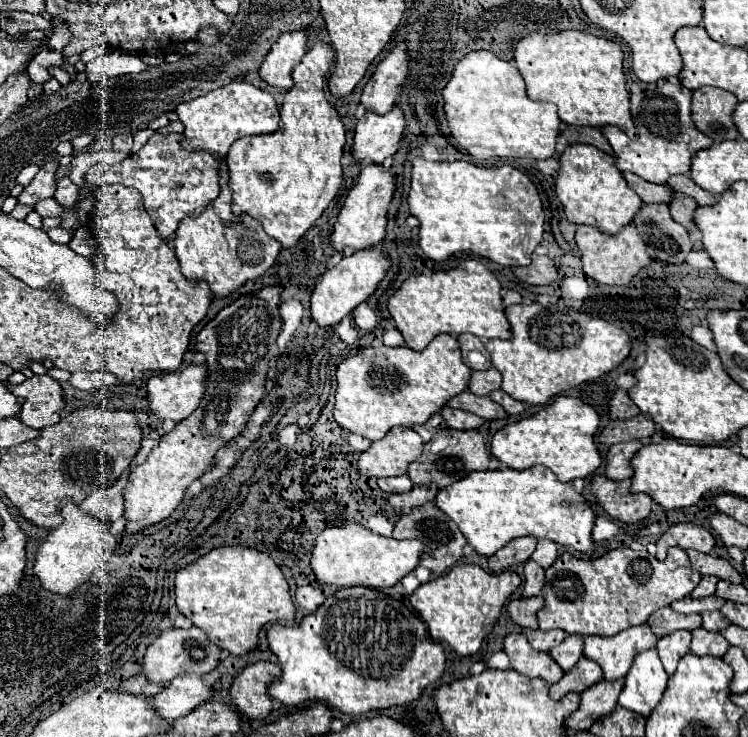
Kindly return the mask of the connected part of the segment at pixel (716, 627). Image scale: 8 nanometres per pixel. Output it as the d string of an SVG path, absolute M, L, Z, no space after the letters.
M707 611L707 613L701 613L701 617L703 617L703 627L707 631L721 631L727 625L731 625L731 621L725 619L721 611Z

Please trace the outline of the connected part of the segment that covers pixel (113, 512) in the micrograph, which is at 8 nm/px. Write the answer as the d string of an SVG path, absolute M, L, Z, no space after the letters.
M125 471L111 487L99 489L97 493L89 495L89 497L81 503L83 511L89 511L89 513L101 511L101 513L105 513L103 521L107 521L107 523L117 521L117 519L123 515L123 503L125 503L125 499L123 499L123 489L127 487L127 481L129 481L127 475L129 475L129 471Z

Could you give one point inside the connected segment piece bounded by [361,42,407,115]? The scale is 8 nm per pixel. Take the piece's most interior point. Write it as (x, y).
(379, 94)

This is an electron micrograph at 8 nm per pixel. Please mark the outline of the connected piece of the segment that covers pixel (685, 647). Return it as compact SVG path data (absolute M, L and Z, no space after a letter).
M675 631L671 635L665 635L657 641L657 651L659 657L663 661L663 667L669 675L675 673L679 659L689 651L689 643L691 643L691 633L689 631Z

